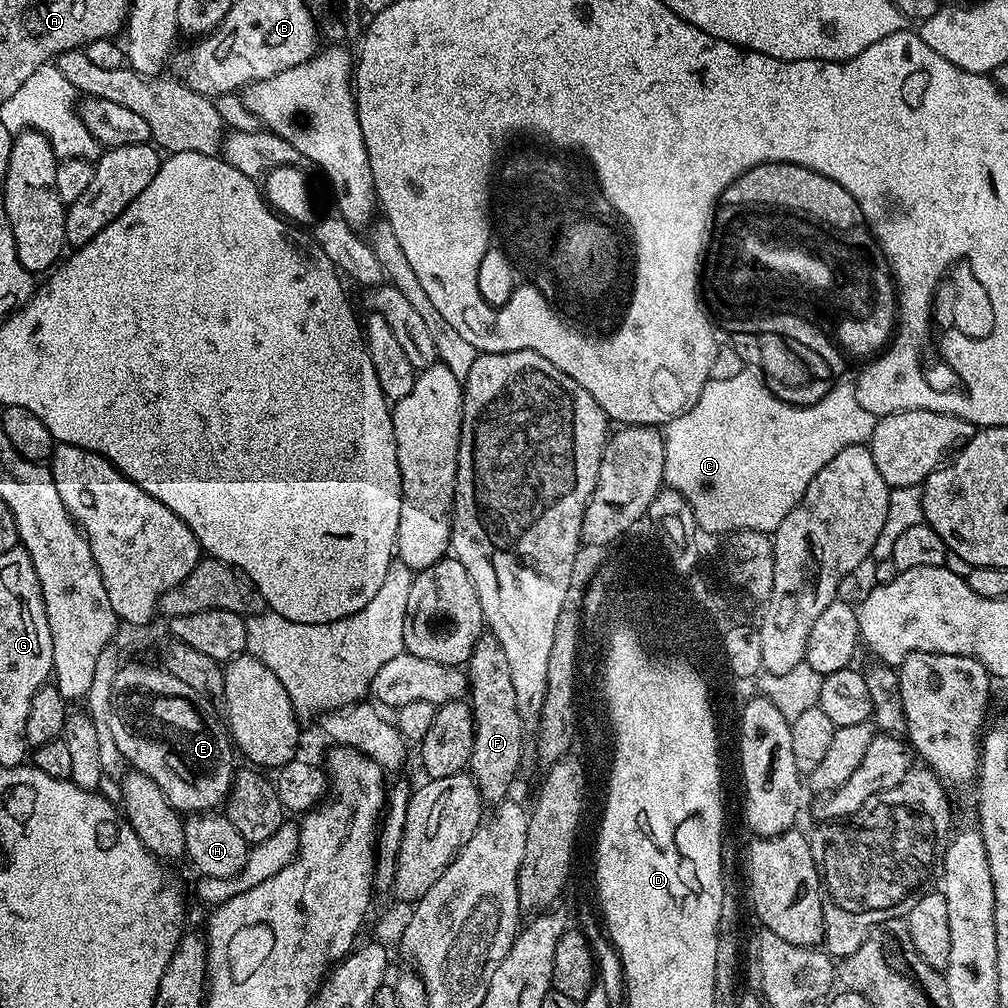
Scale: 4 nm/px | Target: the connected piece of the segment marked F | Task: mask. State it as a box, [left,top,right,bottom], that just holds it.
[466,636,526,802]

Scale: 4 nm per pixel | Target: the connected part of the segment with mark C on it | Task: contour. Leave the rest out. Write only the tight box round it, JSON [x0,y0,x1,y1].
[663,366,877,534]

